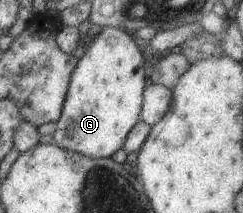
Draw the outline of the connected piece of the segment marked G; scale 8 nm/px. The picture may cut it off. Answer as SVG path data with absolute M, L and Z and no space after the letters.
M101 27L70 74L53 144L95 158L109 157L119 150L141 112L142 92L148 82L143 71L146 55L139 52L127 31Z

